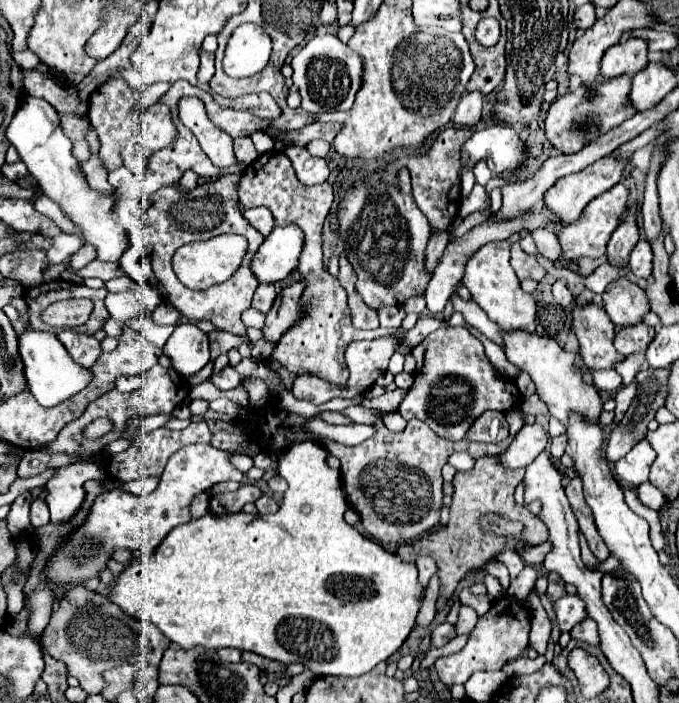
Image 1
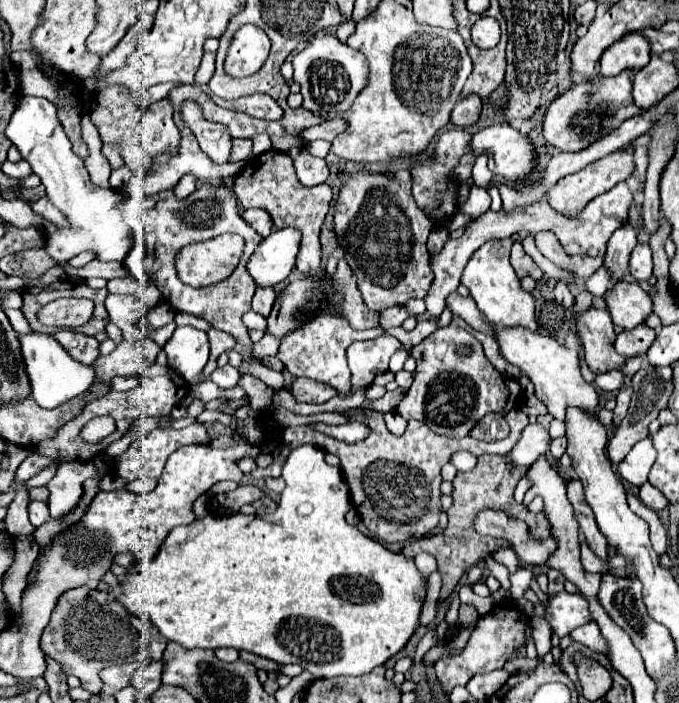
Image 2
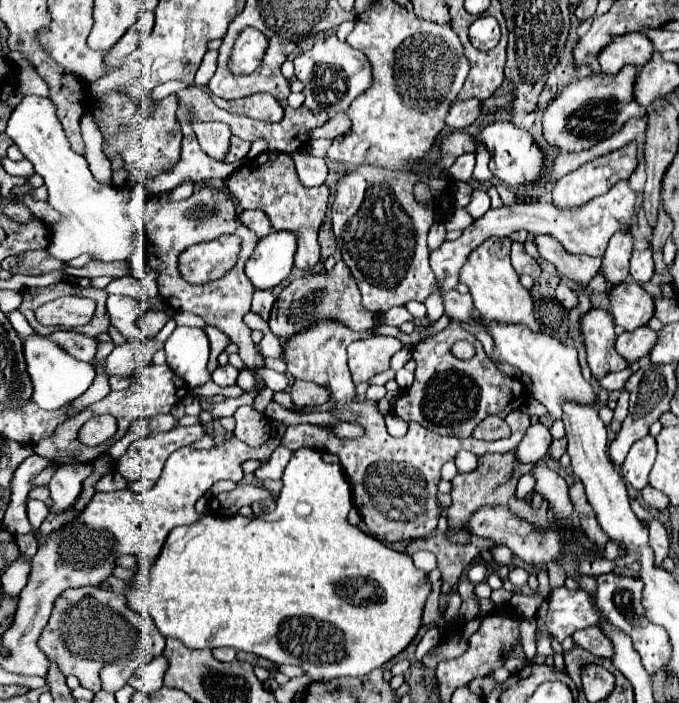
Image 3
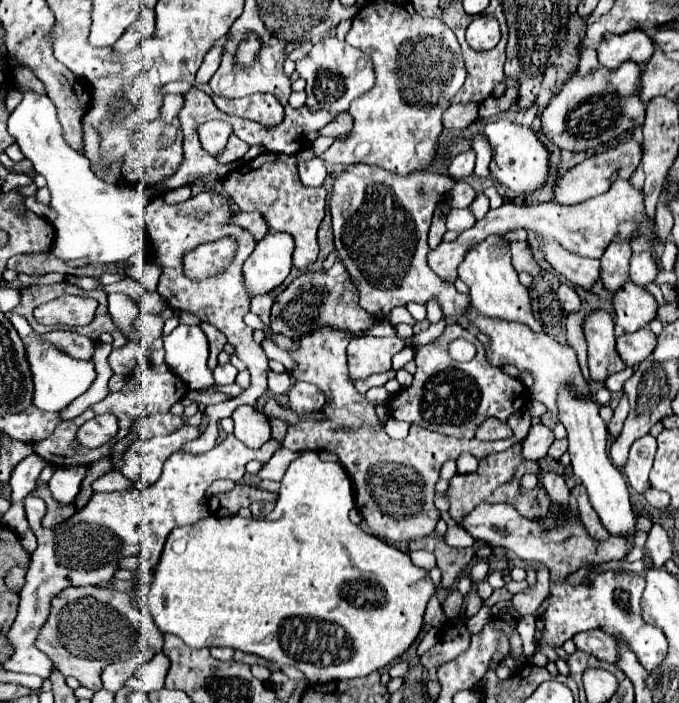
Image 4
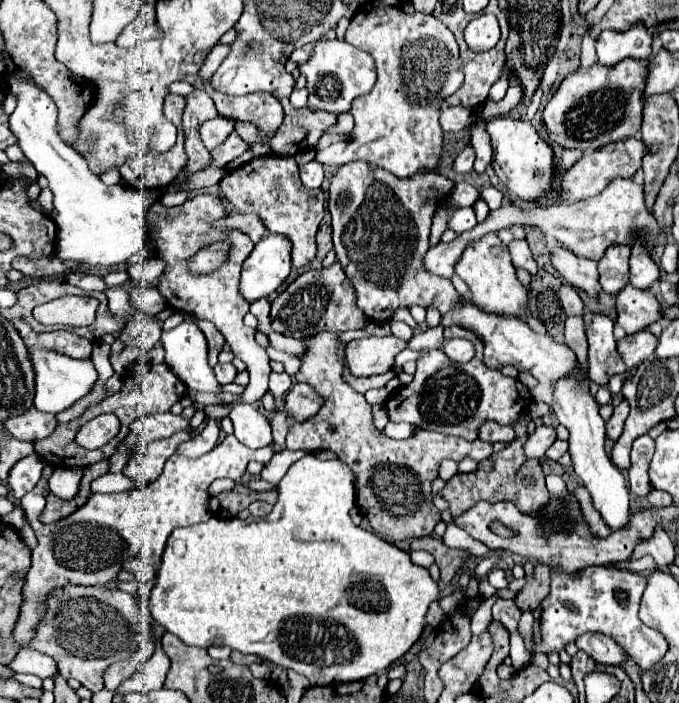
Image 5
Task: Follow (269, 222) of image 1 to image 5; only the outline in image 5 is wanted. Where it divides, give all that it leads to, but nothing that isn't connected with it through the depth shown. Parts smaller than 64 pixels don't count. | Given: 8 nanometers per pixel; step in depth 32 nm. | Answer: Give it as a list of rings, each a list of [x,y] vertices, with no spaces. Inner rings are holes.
[[[230,212],[224,220],[218,222],[220,228],[238,228],[242,232],[246,232],[252,242],[260,242],[260,238],[266,234],[264,230],[264,224],[260,224],[260,218],[258,216],[252,216],[252,214],[238,214],[238,212]]]

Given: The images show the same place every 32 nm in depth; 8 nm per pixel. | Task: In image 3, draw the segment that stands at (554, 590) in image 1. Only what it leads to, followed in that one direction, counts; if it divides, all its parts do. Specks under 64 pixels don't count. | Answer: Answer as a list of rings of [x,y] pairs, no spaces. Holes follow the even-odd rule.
[[[480,508],[470,519],[468,528],[471,533],[478,534],[482,538],[490,538],[496,544],[504,544],[508,546],[520,560],[524,560],[526,564],[542,564],[550,571],[550,588],[562,588],[566,580],[564,570],[554,562],[562,550],[562,542],[560,542],[560,534],[556,530],[554,524],[550,524],[548,534],[538,534],[534,530],[534,526],[530,526],[526,520],[518,518],[516,514],[512,514],[508,508]]]

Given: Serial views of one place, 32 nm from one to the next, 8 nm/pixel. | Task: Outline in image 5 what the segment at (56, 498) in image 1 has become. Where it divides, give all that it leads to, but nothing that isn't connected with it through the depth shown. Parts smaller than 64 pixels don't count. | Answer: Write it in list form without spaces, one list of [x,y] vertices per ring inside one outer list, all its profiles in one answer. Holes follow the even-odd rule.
[[[56,467],[53,470],[52,478],[48,480],[50,492],[60,500],[72,500],[78,492],[82,476],[84,476],[84,470],[80,467]]]

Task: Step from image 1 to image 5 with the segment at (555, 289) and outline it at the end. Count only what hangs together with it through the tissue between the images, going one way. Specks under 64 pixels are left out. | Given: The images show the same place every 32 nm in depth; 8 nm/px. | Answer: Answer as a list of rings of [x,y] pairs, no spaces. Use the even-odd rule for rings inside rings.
[[[562,284],[562,286],[560,286],[558,298],[560,298],[560,304],[562,304],[562,308],[564,308],[564,312],[566,312],[568,316],[572,316],[572,314],[582,314],[584,302],[580,300],[578,292],[576,292],[570,284]]]

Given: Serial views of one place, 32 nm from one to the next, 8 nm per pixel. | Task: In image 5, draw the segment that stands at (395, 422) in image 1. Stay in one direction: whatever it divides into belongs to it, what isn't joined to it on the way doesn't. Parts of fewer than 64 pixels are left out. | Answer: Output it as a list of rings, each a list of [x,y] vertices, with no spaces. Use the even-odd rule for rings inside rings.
[[[389,421],[384,429],[384,433],[392,439],[403,440],[412,435],[413,426],[405,422],[392,423]]]

